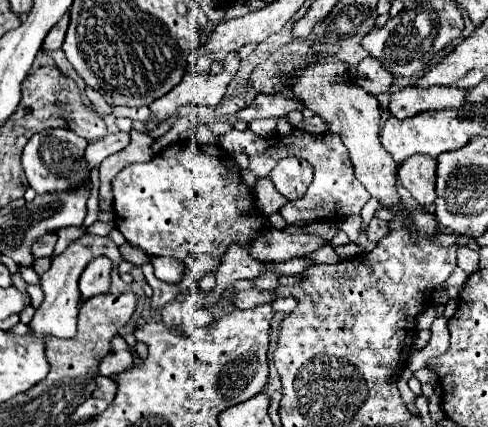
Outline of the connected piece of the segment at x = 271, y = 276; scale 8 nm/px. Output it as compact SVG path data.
M267 273L267 275L259 277L259 279L255 279L255 285L257 285L257 289L275 289L279 285L277 279L279 277L275 273Z

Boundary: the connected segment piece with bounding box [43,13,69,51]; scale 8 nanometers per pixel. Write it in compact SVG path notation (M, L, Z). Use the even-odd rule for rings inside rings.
M65 13L65 15L61 17L61 21L47 33L43 47L49 49L49 51L61 49L61 43L63 43L63 39L65 39L65 31L67 31L67 25L69 25L69 13Z

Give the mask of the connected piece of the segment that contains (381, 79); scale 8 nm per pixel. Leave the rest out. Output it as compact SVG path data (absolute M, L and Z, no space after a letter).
M367 57L357 65L355 79L357 79L357 85L361 85L371 95L387 93L393 83L393 75L389 71L385 71L381 67L381 63L373 57Z

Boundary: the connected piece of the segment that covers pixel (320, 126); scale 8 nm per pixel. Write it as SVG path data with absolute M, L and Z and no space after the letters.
M313 115L309 121L307 121L307 119L301 121L301 123L295 125L295 127L303 129L303 131L307 131L307 133L327 133L327 125L325 125L325 121L323 121L321 117L317 117L317 115Z

